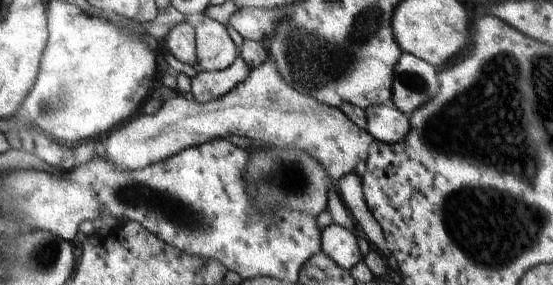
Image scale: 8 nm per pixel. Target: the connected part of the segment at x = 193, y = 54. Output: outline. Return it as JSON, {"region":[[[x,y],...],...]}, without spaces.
{"region":[[[184,22],[173,26],[167,36],[166,52],[177,58],[181,63],[194,66],[197,62],[197,48],[195,45],[195,28]]]}

